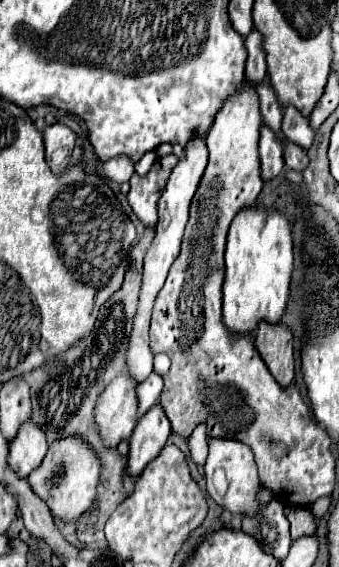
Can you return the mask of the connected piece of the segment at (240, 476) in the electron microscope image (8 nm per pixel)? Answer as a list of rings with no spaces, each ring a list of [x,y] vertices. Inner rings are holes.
[[[211,437],[207,439],[209,441],[209,457],[205,461],[205,479],[207,479],[207,493],[227,511],[231,513],[247,513],[247,515],[253,515],[259,505],[255,501],[255,493],[257,489],[261,487],[259,483],[259,477],[257,477],[257,465],[253,461],[253,453],[251,453],[251,447],[247,447],[245,443],[237,443],[237,441],[231,441],[231,439],[217,439],[217,437]],[[217,467],[223,467],[225,469],[225,475],[229,479],[229,487],[225,493],[219,493],[213,485],[213,471]]]

